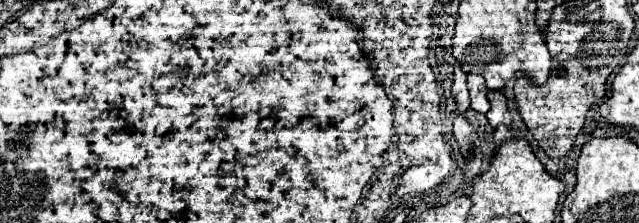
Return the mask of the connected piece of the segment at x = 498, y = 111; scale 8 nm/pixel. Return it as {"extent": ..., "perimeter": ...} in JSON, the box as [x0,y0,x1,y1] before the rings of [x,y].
{"extent":[486,91,510,127],"perimeter":[[[490,91],[490,93],[488,93],[488,101],[490,101],[490,105],[492,105],[492,109],[486,113],[490,125],[492,125],[492,127],[510,125],[510,111],[508,111],[506,97],[504,97],[500,91]]]}

